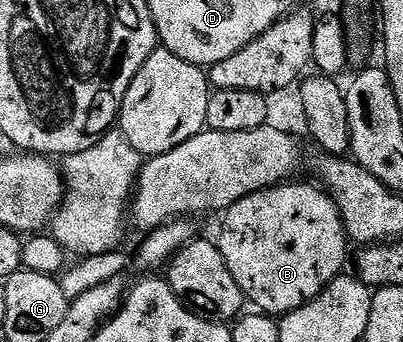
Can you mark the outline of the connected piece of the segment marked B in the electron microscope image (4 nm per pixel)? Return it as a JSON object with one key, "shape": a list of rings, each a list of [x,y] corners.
{"shape":[[[286,181],[266,191],[256,191],[231,205],[224,212],[225,224],[221,227],[219,238],[223,261],[227,261],[227,269],[231,269],[231,277],[235,277],[246,300],[252,306],[254,303],[258,312],[274,317],[290,315],[314,299],[327,284],[335,281],[346,270],[345,258],[351,248],[351,240],[345,233],[345,223],[341,220],[337,202],[329,192],[316,182],[297,182]]]}

